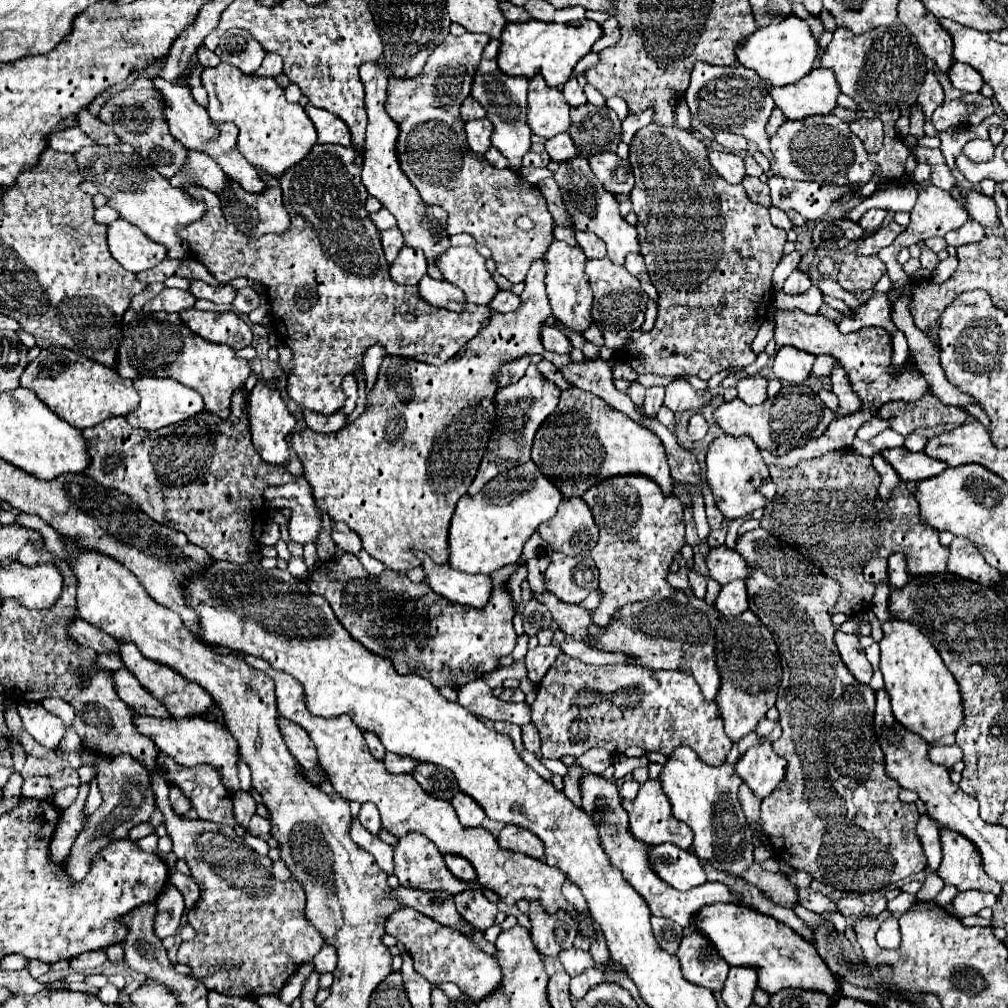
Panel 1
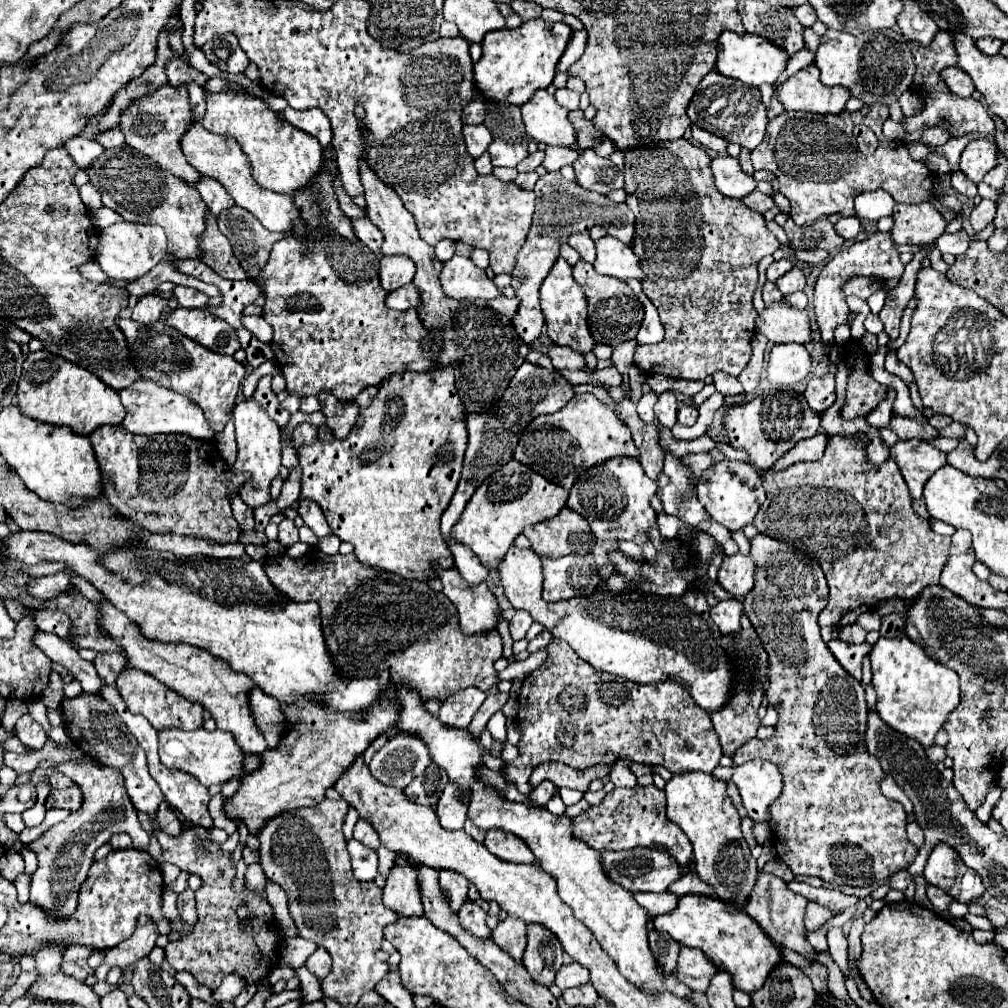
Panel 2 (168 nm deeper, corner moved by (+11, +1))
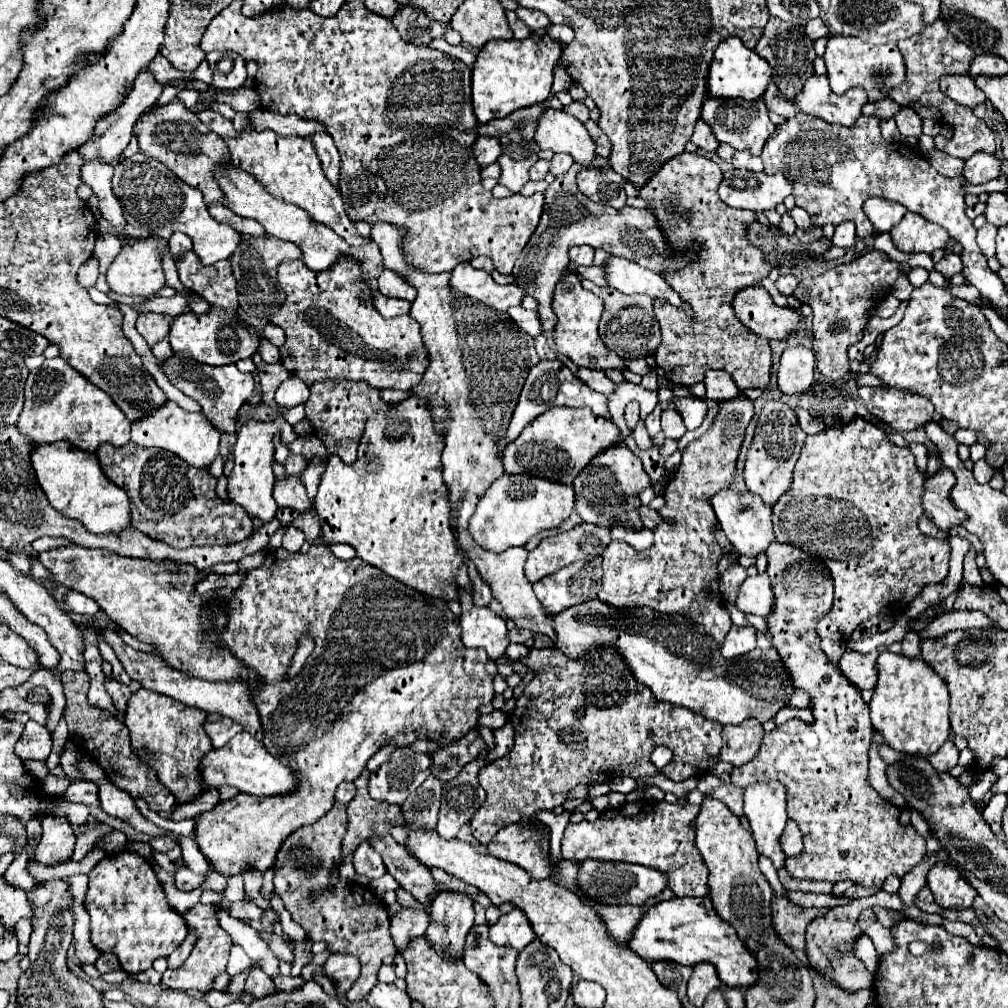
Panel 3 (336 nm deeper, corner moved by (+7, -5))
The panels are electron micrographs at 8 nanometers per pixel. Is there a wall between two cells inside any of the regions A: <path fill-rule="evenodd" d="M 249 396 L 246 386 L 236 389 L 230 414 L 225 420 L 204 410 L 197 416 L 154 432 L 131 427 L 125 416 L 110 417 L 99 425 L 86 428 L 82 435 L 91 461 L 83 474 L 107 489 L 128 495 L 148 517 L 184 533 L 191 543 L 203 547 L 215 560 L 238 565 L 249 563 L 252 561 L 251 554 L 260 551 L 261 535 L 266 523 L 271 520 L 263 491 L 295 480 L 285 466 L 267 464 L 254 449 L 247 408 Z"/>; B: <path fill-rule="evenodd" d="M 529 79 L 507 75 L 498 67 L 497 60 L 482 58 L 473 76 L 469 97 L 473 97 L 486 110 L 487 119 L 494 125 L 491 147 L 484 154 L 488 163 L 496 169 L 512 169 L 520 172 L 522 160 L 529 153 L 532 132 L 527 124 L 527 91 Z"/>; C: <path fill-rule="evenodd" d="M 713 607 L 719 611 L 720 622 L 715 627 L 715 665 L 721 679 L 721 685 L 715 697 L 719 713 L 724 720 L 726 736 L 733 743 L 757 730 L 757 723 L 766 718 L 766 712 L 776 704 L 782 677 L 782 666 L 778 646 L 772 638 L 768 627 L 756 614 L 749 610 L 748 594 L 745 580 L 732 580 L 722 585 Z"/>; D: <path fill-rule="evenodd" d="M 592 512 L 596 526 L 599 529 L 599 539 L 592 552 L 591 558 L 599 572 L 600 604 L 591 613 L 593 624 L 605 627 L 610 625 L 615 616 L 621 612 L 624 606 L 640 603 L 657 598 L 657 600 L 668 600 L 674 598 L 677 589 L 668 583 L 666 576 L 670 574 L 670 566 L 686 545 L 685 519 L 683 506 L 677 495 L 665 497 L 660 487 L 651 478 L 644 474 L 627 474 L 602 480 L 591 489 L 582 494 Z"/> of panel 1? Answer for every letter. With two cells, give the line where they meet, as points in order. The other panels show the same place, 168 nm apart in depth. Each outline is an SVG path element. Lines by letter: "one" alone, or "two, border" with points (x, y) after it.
A: one
B: two, border (491, 146), (505, 158), (509, 167)
C: two, border (748, 610), (744, 610), (736, 615), (720, 615)
D: one

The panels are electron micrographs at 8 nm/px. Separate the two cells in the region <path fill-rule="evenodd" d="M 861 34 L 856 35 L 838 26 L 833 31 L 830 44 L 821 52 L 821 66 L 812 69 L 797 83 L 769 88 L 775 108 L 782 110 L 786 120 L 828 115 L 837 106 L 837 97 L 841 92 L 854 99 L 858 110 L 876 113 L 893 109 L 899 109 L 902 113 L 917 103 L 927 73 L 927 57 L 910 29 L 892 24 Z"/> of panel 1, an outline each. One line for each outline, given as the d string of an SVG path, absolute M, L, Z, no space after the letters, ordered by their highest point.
M893 24L885 26L885 28L870 30L870 33L861 34L856 35L848 29L838 26L833 31L830 44L821 52L821 67L834 72L841 92L854 99L858 110L876 111L876 113L893 109L899 109L901 113L904 109L909 110L913 103L917 103L920 88L927 73L927 57L920 50L916 37L906 26Z
M819 66L797 83L783 87L771 86L769 93L775 108L782 110L786 120L794 121L833 112L841 89L834 72Z

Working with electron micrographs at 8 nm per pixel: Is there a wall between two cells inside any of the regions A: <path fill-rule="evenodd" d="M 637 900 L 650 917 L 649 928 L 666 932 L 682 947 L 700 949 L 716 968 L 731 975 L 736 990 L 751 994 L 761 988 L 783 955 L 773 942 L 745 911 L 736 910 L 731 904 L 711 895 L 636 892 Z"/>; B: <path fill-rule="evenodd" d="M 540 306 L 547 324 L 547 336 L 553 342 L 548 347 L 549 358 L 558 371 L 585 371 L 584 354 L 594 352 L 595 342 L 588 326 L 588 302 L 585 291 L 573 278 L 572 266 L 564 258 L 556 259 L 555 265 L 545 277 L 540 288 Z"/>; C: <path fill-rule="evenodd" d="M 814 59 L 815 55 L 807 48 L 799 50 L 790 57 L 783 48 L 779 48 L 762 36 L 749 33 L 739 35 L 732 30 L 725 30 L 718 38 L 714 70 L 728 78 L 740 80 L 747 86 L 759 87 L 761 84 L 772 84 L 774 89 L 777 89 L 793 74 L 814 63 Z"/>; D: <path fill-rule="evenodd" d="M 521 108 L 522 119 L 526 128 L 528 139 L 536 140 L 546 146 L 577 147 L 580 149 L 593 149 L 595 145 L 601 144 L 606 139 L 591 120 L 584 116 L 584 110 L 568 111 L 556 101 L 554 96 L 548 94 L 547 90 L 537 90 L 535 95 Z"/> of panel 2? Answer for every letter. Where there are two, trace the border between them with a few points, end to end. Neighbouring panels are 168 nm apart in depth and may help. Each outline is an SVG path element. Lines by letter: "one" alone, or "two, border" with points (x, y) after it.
A: two, border (679, 896), (673, 910), (650, 917)
B: two, border (552, 345), (567, 345), (583, 355)
C: two, border (790, 57), (782, 71), (774, 84)
D: two, border (568, 111), (567, 117), (576, 135), (576, 146)

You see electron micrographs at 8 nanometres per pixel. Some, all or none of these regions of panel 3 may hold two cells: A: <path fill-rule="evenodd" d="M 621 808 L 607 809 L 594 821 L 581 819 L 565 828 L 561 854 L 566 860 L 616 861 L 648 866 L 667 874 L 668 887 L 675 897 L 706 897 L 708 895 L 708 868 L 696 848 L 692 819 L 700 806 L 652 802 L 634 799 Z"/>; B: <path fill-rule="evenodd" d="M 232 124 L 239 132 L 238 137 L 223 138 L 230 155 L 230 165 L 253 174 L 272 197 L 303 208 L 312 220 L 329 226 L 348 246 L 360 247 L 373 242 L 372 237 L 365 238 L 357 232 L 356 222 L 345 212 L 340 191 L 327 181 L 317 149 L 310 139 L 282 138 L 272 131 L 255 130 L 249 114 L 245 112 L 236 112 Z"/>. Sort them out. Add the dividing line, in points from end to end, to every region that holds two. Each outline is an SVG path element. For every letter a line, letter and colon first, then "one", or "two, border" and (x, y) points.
A: one
B: one

